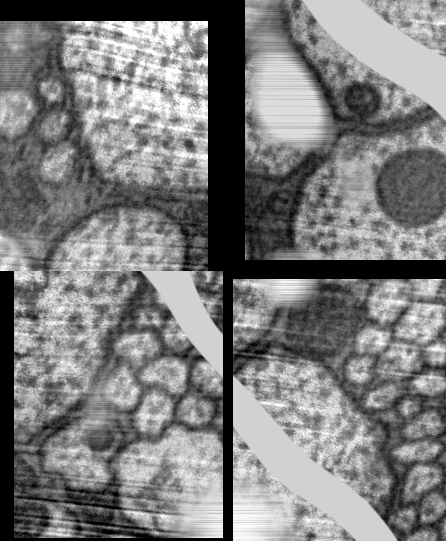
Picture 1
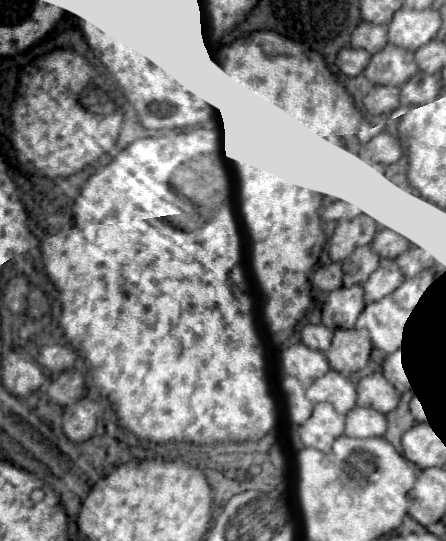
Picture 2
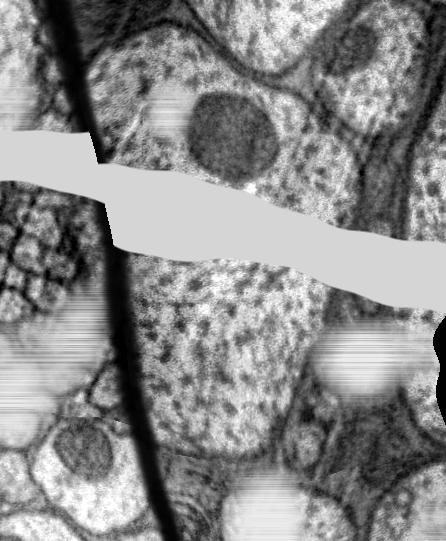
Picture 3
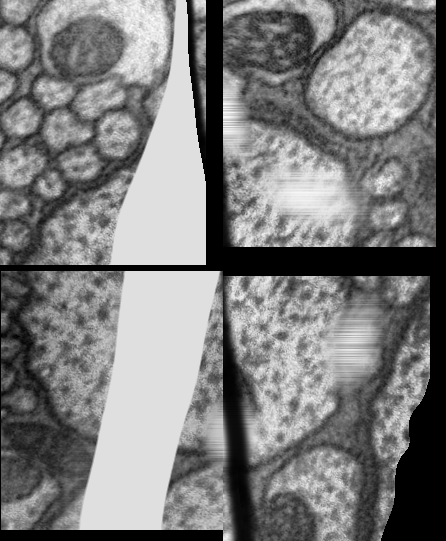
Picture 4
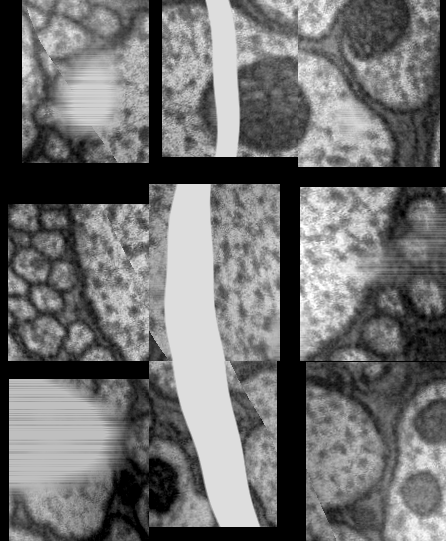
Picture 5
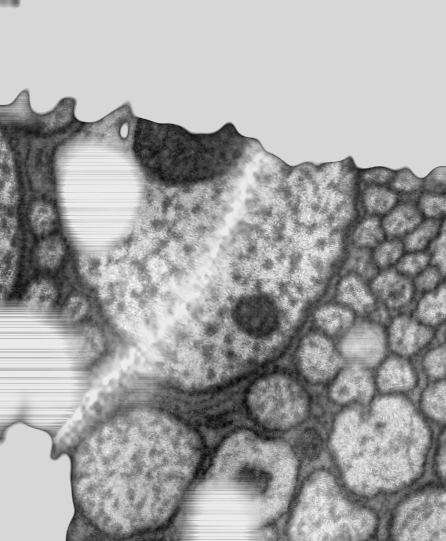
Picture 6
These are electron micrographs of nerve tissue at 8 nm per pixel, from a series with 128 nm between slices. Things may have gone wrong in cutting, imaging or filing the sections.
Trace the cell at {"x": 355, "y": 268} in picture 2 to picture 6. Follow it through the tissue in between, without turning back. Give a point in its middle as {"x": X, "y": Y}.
{"x": 405, "y": 217}

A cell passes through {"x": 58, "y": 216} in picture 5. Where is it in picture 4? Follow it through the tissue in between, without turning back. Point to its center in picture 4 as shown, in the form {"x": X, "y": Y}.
{"x": 9, "y": 285}

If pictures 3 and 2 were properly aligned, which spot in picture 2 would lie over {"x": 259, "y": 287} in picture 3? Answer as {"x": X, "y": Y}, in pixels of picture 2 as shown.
{"x": 131, "y": 270}

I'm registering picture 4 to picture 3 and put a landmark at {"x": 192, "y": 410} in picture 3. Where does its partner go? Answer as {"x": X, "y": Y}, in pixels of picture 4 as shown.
{"x": 279, "y": 165}

